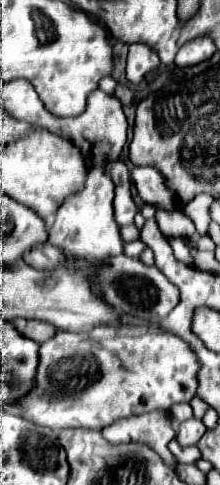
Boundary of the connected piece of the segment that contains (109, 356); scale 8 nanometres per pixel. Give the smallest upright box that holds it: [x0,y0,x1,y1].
[16,324,198,430]

